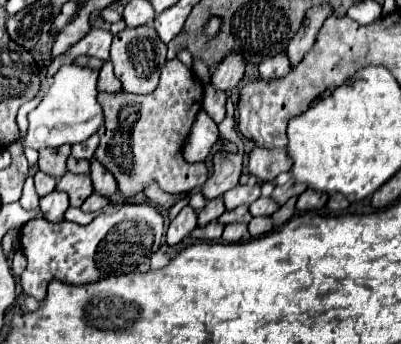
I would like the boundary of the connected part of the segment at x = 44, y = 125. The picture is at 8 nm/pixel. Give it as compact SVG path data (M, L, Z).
M76 63L62 65L58 73L52 79L52 85L40 105L28 113L28 135L24 139L24 147L32 149L44 149L44 147L60 147L64 141L76 141L82 143L90 135L98 131L98 127L104 123L102 109L96 101L96 81L98 81L98 69L80 67Z

